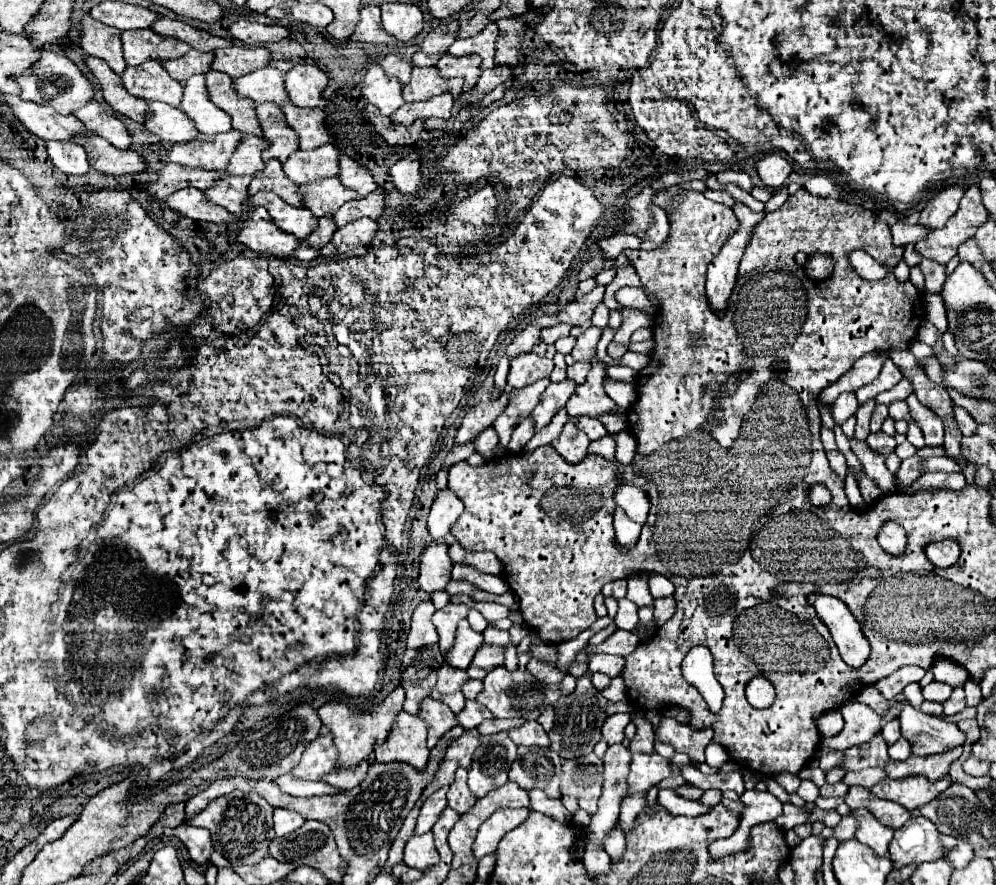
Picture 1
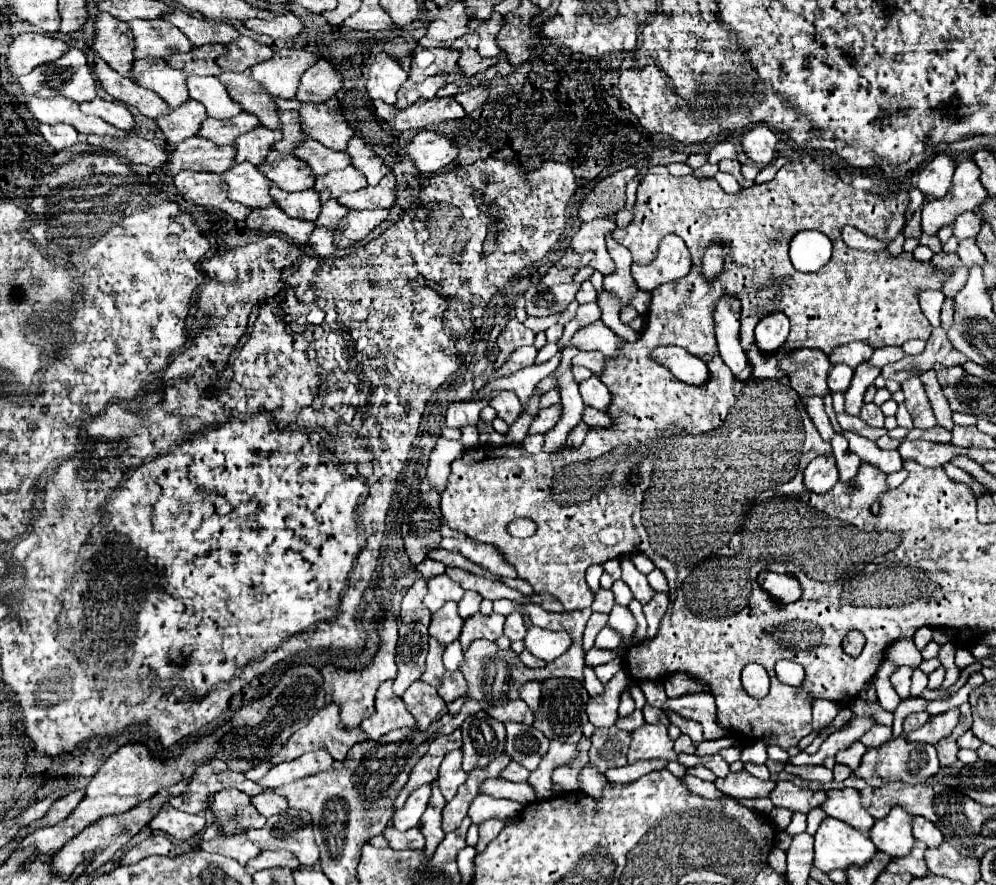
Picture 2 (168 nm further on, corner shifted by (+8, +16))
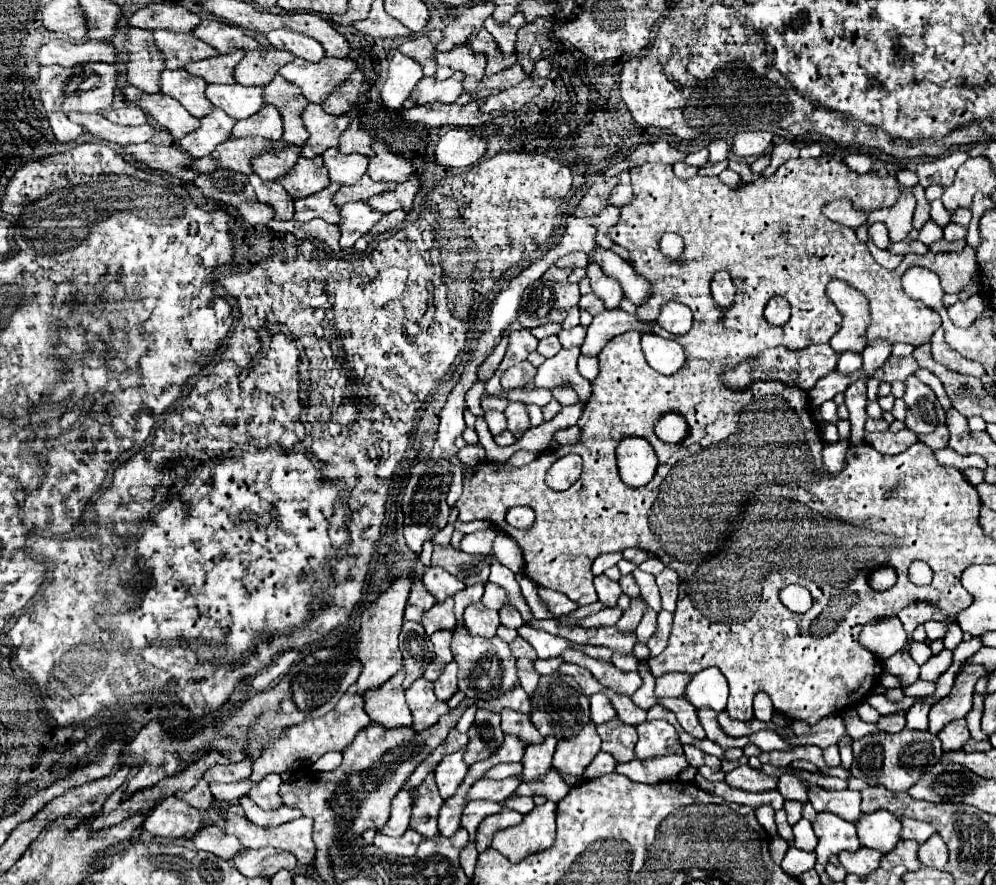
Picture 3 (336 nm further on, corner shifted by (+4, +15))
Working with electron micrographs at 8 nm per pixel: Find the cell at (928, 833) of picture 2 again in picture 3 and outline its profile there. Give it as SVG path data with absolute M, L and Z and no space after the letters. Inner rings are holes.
M899 817L899 821L901 821L901 825L903 825L903 829L901 829L901 839L913 839L913 841L919 841L919 843L923 843L923 841L927 841L933 833L935 833L935 829L929 825L929 823L923 823L923 821L915 821L915 819L903 819L903 817Z

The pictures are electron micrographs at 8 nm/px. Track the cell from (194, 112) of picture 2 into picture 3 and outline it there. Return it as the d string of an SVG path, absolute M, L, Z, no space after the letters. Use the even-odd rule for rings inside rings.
M213 109L211 115L201 119L201 127L195 133L185 135L179 141L179 145L195 159L207 157L207 153L211 153L219 143L231 137L231 129L235 123L237 121L231 119L227 113L223 113L221 109Z

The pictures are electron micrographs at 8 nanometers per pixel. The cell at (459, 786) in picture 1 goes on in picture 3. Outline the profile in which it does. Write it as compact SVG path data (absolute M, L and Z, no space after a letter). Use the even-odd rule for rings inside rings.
M459 749L457 753L445 755L441 759L441 763L435 767L435 779L437 779L437 787L443 799L451 797L457 787L461 785L465 773L467 773L467 765L463 761L463 749Z

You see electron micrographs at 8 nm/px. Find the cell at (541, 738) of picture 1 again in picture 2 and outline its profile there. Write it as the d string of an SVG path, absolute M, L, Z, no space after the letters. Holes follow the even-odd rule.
M521 698L505 704L505 706L495 706L487 710L489 716L493 716L495 720L507 724L507 722L519 722L519 724L533 724L533 712L527 708L527 704L523 704Z

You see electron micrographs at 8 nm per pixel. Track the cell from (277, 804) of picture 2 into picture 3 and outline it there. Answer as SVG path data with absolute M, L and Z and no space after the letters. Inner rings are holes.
M269 773L267 777L263 777L249 793L247 797L251 801L255 801L261 809L277 809L279 805L283 805L281 797L279 797L279 785L281 785L281 777L277 773Z

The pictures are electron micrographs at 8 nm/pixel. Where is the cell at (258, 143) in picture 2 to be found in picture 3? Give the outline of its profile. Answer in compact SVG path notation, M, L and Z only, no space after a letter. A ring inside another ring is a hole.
M289 145L279 151L269 151L253 159L253 169L263 181L277 181L279 177L291 173L299 155L299 147L295 145Z

